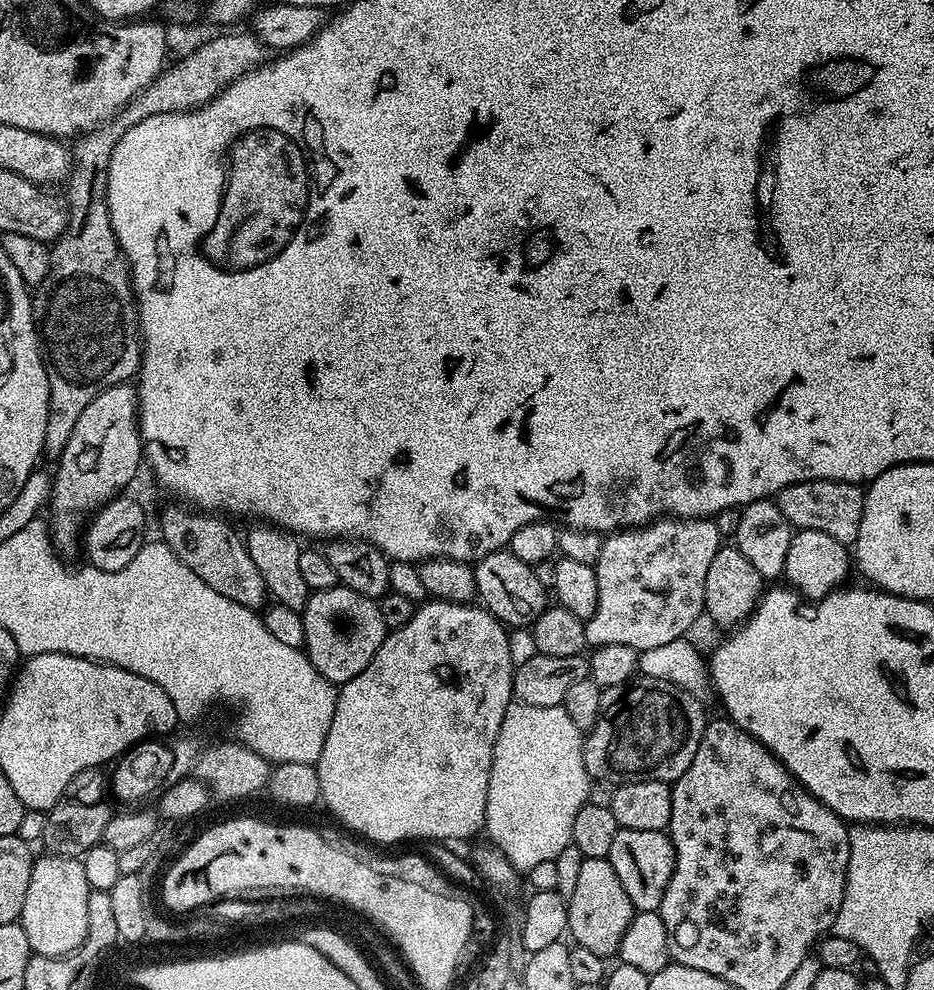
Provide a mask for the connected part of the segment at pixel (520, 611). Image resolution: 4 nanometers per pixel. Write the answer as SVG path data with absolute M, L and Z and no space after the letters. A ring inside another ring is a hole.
M509 550L491 552L475 561L474 575L479 603L509 629L531 629L532 623L550 607L549 589L544 588L542 582L538 582L532 565L522 562Z

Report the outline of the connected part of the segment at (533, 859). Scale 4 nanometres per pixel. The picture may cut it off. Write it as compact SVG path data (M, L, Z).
M519 702L509 704L506 714L502 718L502 726L498 730L498 738L494 742L492 751L492 769L490 770L490 786L488 787L488 797L486 798L486 818L484 819L484 828L488 832L487 839L498 850L502 850L504 857L515 866L517 873L527 874L534 866L539 866L541 862L550 862L566 850L566 846L572 843L572 831L574 830L574 817L577 816L578 810L589 803L588 784L590 777L586 766L584 765L584 736L578 726L570 719L570 714L562 706L526 706Z

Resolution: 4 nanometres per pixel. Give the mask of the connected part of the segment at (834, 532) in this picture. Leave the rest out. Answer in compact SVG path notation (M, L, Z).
M811 480L786 486L777 492L774 503L782 510L782 518L796 530L822 530L846 546L855 545L858 526L862 526L865 489L859 484L837 480Z

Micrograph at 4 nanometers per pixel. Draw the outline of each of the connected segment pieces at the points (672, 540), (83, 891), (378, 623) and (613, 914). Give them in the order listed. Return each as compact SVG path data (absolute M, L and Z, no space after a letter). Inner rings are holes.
M661 518L638 528L621 528L605 535L595 562L598 578L598 610L584 621L584 643L589 649L602 646L630 646L637 653L681 639L704 612L706 570L722 546L715 519Z
M37 855L30 870L30 887L22 906L19 925L26 930L26 942L38 956L69 956L84 945L88 933L86 898L90 891L86 882L83 859L75 856Z
M343 586L312 592L302 615L306 630L303 651L307 652L318 674L337 686L350 682L350 678L362 674L362 670L370 666L370 658L378 654L378 646L382 646L390 631L382 622L377 601Z
M607 858L585 859L574 886L574 894L566 899L568 932L573 936L573 941L599 956L615 957L620 950L622 934L626 934L626 926L630 926L632 921L634 909L626 890L622 890L622 882L618 882L618 874L614 874L614 866L610 866Z

